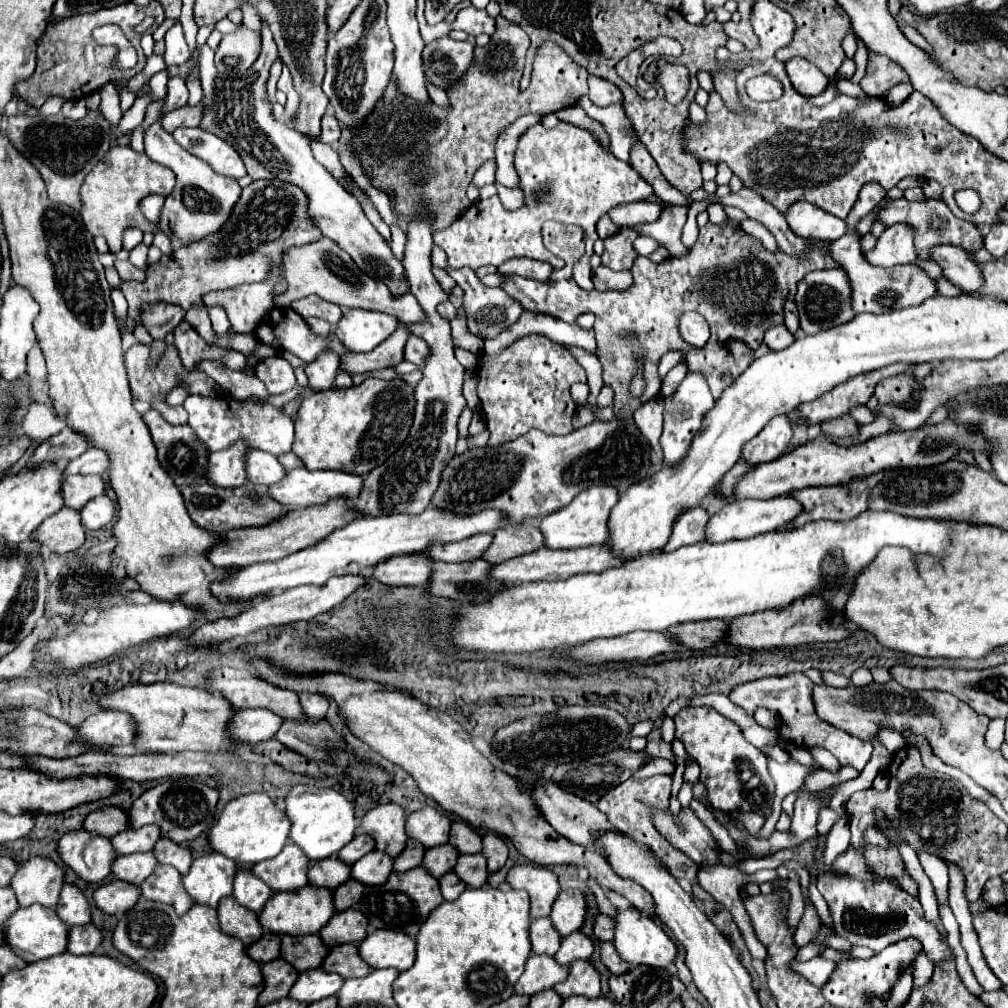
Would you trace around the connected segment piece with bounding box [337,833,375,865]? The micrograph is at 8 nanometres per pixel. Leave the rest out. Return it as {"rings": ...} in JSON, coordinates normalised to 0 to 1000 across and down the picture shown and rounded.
{"rings":[[[354,826],[352,834],[348,834],[348,838],[344,838],[344,840],[340,840],[334,846],[334,850],[338,854],[344,854],[344,858],[350,858],[354,852],[358,852],[360,848],[364,848],[370,842],[372,842],[372,834],[362,826]]]}

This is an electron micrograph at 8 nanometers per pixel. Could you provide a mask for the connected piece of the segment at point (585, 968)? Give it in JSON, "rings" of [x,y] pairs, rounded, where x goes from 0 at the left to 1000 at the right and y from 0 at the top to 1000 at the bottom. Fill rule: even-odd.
{"rings":[[[570,953],[564,959],[564,969],[553,977],[549,977],[549,981],[559,989],[566,989],[566,987],[578,987],[578,989],[594,989],[596,983],[596,975],[594,975],[594,965],[590,963],[590,959],[584,953]]]}

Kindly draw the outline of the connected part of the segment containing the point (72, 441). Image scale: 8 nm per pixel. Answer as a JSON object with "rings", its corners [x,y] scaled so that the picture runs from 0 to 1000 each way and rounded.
{"rings":[[[64,424],[57,432],[39,439],[39,443],[35,445],[33,459],[61,457],[61,455],[70,457],[70,455],[78,453],[80,449],[84,449],[86,443],[90,443],[90,439],[84,438],[84,434],[80,430],[74,430],[70,424]]]}

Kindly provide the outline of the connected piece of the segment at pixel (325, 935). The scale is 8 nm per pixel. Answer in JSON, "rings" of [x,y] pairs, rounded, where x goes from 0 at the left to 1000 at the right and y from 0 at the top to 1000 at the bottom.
{"rings":[[[344,902],[340,906],[332,906],[328,914],[316,924],[316,930],[324,939],[332,939],[338,936],[356,938],[362,932],[364,912],[354,902]]]}

